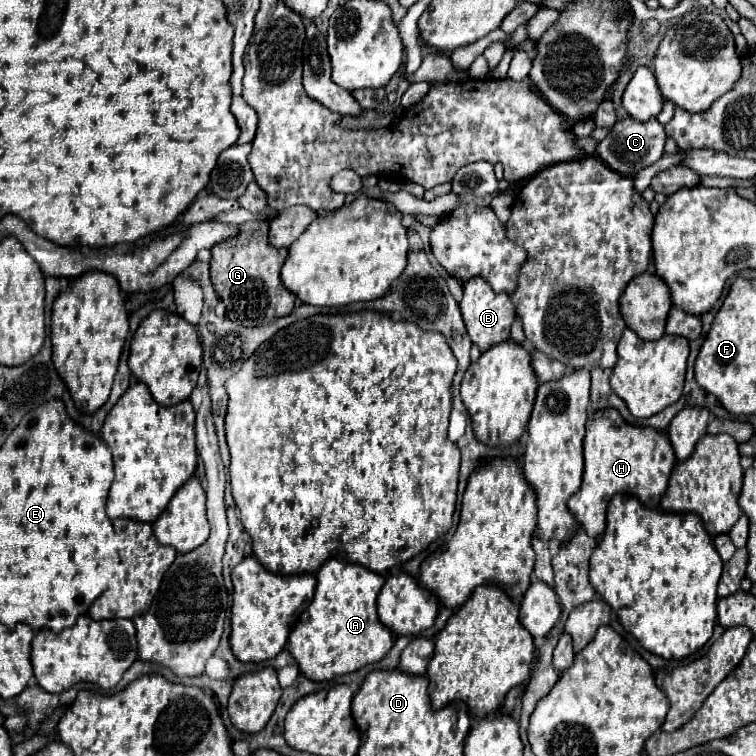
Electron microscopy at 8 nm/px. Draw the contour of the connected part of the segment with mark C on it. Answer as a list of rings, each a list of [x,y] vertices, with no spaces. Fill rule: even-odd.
[[[624,118],[614,122],[610,128],[610,134],[596,146],[596,156],[606,162],[606,166],[622,176],[634,176],[642,168],[654,164],[664,154],[664,142],[666,142],[664,126],[658,124],[656,118],[650,118],[648,122],[640,122],[634,118]]]

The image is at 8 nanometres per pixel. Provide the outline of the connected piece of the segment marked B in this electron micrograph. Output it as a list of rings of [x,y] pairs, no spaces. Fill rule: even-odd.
[[[472,278],[464,284],[464,298],[460,300],[460,310],[462,310],[462,320],[466,324],[466,332],[472,340],[472,344],[476,344],[480,348],[480,352],[486,352],[494,344],[500,344],[500,342],[510,338],[510,326],[516,318],[510,296],[508,294],[496,294],[488,286],[486,280]]]

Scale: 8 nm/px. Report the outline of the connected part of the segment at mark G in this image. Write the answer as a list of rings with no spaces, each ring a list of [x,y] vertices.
[[[246,222],[240,226],[240,236],[220,242],[212,248],[212,260],[210,260],[210,280],[214,290],[218,292],[220,300],[226,304],[226,318],[232,322],[238,322],[242,326],[264,326],[274,322],[276,318],[288,316],[294,310],[296,296],[288,292],[280,282],[280,268],[288,256],[286,248],[272,248],[268,244],[268,222]]]

